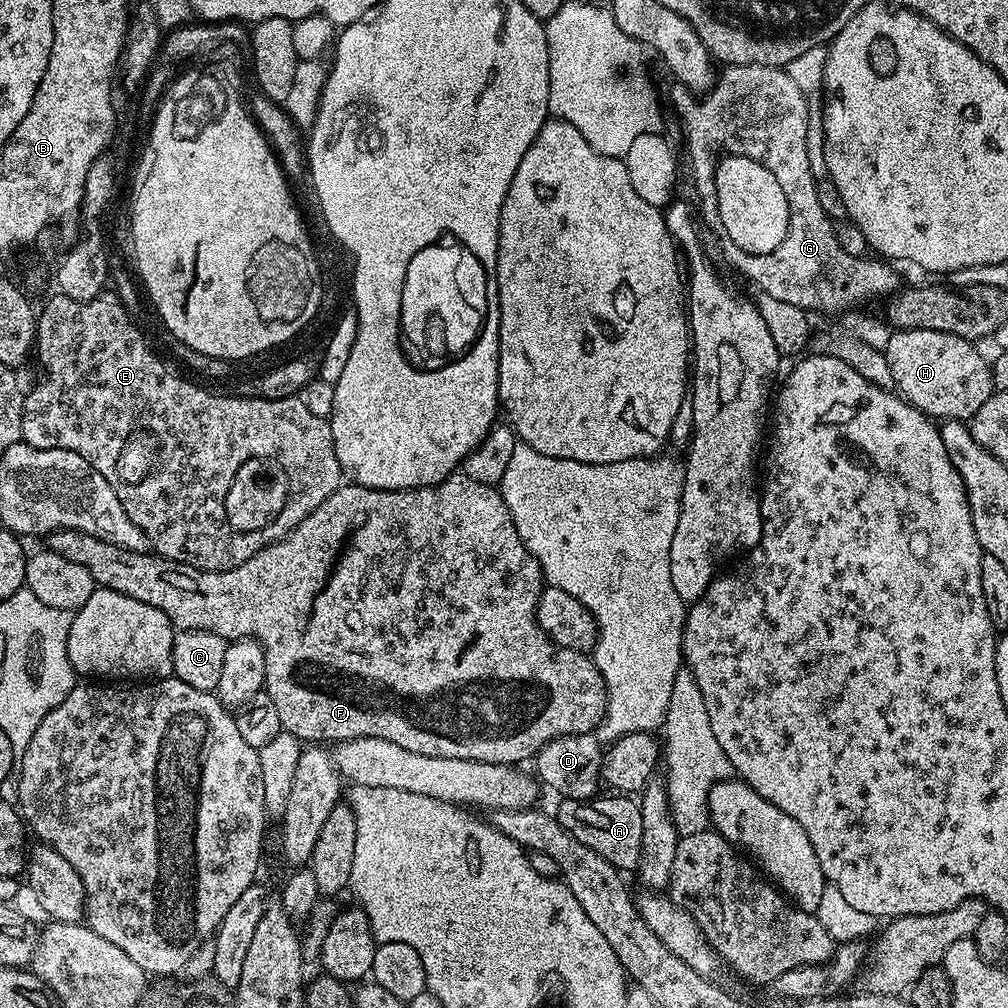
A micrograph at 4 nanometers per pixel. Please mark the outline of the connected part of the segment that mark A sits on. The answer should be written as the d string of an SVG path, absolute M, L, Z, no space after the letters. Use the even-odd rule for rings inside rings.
M607 794L591 800L561 799L560 809L555 809L556 821L562 825L582 846L590 846L594 854L602 854L621 870L635 869L642 855L642 814L635 799L624 794Z

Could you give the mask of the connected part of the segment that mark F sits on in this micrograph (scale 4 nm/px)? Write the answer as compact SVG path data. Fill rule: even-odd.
M462 470L453 472L437 484L406 490L378 490L351 482L341 483L340 488L322 502L322 506L298 522L298 526L289 530L281 540L267 544L254 554L254 558L246 558L242 566L221 572L203 572L194 566L167 560L164 556L135 552L73 528L60 528L48 533L46 543L47 551L62 554L62 558L78 562L78 566L86 566L97 586L126 594L126 598L138 598L138 602L146 602L146 606L162 610L162 614L170 618L173 629L182 632L210 630L210 634L218 634L229 642L246 639L259 642L266 654L264 691L278 710L283 731L301 742L339 742L369 736L386 738L386 742L414 750L414 754L430 754L430 758L466 758L520 766L525 763L523 760L531 761L546 742L554 742L554 738L570 734L595 733L604 719L608 695L595 659L586 652L559 648L538 626L536 607L546 587L544 571L534 554L526 550L522 538L518 538L504 495L499 487L474 482L474 478Z

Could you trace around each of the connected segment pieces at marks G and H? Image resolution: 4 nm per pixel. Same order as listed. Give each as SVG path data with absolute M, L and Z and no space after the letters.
M729 64L719 73L718 79L707 92L703 93L697 99L693 93L679 86L673 87L672 100L676 103L676 112L680 115L680 120L684 123L684 128L688 131L688 160L692 163L692 180L696 183L696 192L700 196L708 196L708 198L716 195L716 162L721 154L730 156L745 156L746 158L754 158L754 162L762 162L762 166L766 166L766 170L770 170L770 174L774 174L774 178L778 178L779 184L782 185L782 191L786 194L786 202L790 210L790 222L788 223L788 233L782 242L782 246L778 246L778 250L774 250L770 254L762 254L755 256L754 254L746 254L746 250L738 250L732 248L732 264L745 276L748 280L753 280L755 287L767 292L773 298L779 301L790 302L793 306L798 306L805 310L808 314L814 312L842 312L847 313L849 310L859 309L859 304L868 304L871 300L883 301L885 298L891 298L900 291L902 281L900 276L895 272L891 263L885 262L880 258L871 258L872 260L863 260L860 256L855 256L852 252L847 252L840 245L838 237L832 233L832 224L828 221L828 216L824 213L824 204L820 201L820 192L816 189L818 177L810 170L810 157L806 155L806 126L808 125L808 111L806 110L806 98L802 98L802 90L798 90L798 86L792 79L790 74L783 67L775 68L774 66L766 66L765 64Z
M901 328L893 331L889 345L886 346L883 354L896 383L895 391L909 404L915 406L925 416L940 422L946 420L968 422L974 414L978 414L978 409L985 404L986 398L990 398L994 391L989 357L984 357L976 348L979 347L973 341L954 334L946 334L938 330Z

